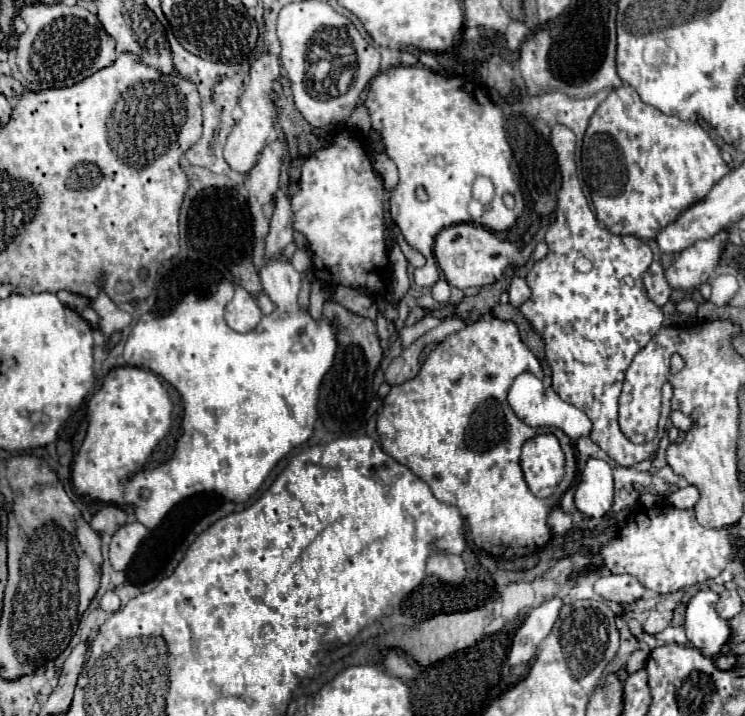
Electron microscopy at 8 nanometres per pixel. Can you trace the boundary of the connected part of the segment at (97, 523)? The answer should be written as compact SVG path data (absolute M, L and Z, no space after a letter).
M105 505L105 507L101 507L95 515L93 515L93 519L91 519L91 527L95 529L95 531L99 531L99 533L115 533L121 525L125 525L127 523L127 515L125 515L125 511L121 509L121 507L117 507L117 505Z

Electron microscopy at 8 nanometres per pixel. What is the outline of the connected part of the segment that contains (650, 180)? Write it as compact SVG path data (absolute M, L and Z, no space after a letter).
M629 85L611 89L607 99L593 113L583 137L581 165L581 175L591 191L597 219L615 235L633 235L639 239L655 239L665 225L673 223L685 209L701 201L711 187L729 173L719 147L699 123L663 115L651 105L645 105Z

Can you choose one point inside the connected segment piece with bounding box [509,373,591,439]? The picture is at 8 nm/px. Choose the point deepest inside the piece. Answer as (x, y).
(539, 406)

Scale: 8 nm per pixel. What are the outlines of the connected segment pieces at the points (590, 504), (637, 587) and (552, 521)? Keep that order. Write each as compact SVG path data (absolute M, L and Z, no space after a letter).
M591 457L581 471L575 505L587 517L603 517L613 505L613 475L609 463Z
M607 575L595 583L595 591L617 603L631 603L643 597L645 587L633 575Z
M557 507L557 509L551 511L547 525L549 525L553 537L561 537L561 535L565 535L571 529L571 517Z

